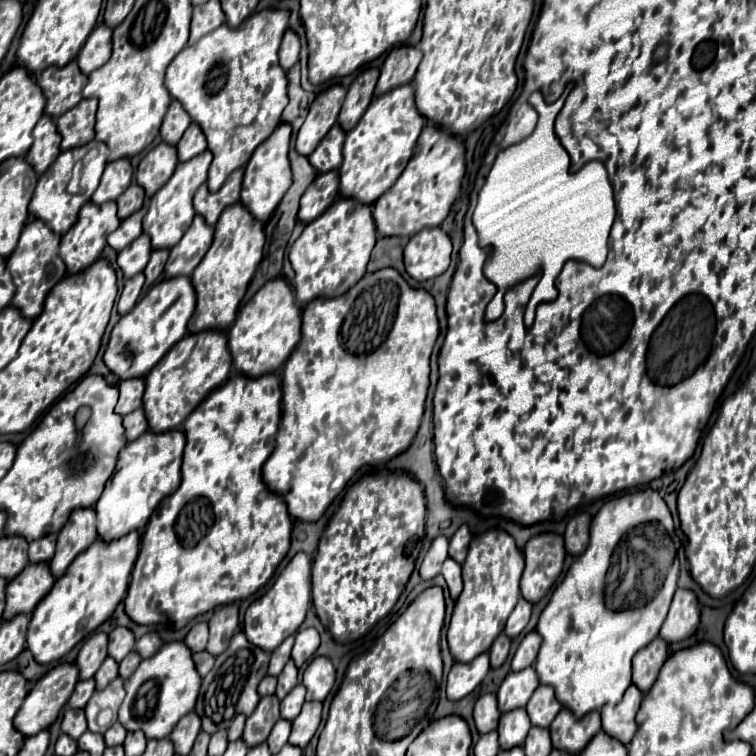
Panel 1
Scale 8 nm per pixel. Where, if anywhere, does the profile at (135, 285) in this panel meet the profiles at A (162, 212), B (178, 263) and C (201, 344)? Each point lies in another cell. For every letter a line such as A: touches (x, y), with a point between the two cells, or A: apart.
A: apart
B: apart
C: apart

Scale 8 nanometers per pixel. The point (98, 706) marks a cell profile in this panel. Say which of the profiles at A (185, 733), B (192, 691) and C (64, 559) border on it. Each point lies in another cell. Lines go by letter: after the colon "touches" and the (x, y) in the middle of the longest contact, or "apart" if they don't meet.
A: apart
B: touches (122, 701)
C: apart

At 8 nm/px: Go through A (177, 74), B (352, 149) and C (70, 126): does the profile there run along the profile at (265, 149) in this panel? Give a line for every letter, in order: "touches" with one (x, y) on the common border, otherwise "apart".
A: touches (260, 143)
B: apart
C: apart

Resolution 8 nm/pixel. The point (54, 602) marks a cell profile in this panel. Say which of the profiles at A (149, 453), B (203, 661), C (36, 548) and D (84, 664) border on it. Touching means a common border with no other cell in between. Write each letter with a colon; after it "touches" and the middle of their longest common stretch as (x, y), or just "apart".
A: touches (120, 537)
B: apart
C: apart
D: touches (90, 633)

